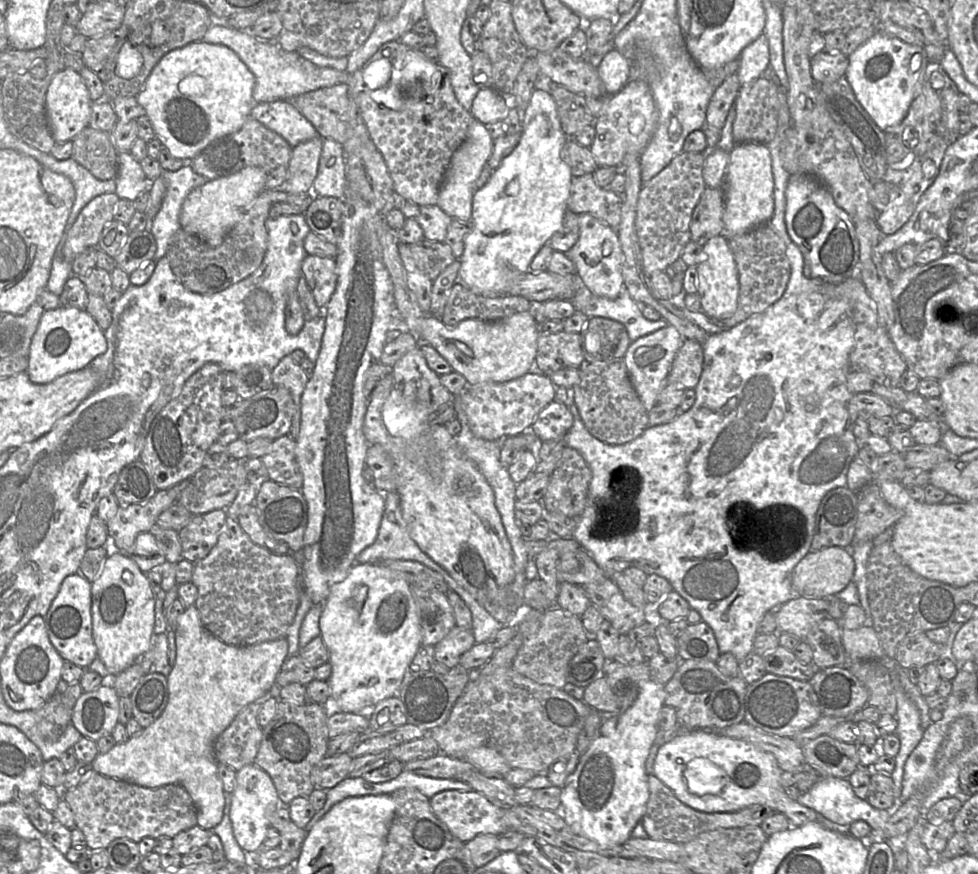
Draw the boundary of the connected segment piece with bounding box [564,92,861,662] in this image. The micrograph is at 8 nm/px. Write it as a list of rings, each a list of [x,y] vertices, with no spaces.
[[[780,92],[779,128],[772,141],[766,144],[772,159],[774,178],[774,213],[768,224],[786,245],[791,274],[783,296],[764,311],[753,314],[743,322],[720,333],[709,334],[703,345],[704,365],[701,378],[695,388],[696,399],[693,407],[671,423],[647,427],[636,439],[621,445],[604,443],[585,427],[574,404],[573,392],[569,391],[564,404],[573,415],[573,425],[565,436],[566,447],[578,451],[591,471],[587,501],[583,512],[576,520],[573,538],[591,555],[606,575],[622,573],[635,567],[647,575],[655,574],[667,579],[673,591],[681,595],[696,610],[714,632],[720,654],[731,653],[738,662],[753,652],[757,627],[763,616],[772,609],[788,602],[796,596],[791,587],[791,577],[795,566],[809,552],[815,527],[815,516],[823,497],[832,489],[847,486],[847,472],[861,447],[853,433],[857,412],[853,405],[853,393],[847,387],[847,372],[850,354],[855,340],[855,324],[850,305],[827,297],[820,292],[821,283],[826,281],[812,278],[805,269],[804,257],[799,247],[791,240],[785,222],[785,191],[790,174],[783,167],[782,146],[789,123],[789,111],[785,97]]]

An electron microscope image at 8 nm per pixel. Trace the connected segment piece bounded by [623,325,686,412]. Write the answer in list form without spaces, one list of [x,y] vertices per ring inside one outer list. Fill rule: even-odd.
[[[669,325],[638,338],[628,347],[623,361],[631,383],[648,412],[658,403],[659,393],[667,380],[673,360],[685,340],[686,338],[674,326]]]

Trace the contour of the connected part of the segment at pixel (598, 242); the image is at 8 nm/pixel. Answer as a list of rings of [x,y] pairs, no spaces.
[[[579,214],[578,219],[579,239],[565,254],[575,265],[581,287],[587,288],[596,296],[615,299],[624,291],[621,271],[623,253],[618,233],[614,228],[590,214]]]

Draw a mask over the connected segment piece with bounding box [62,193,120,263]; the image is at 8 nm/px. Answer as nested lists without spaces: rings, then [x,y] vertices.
[[[116,193],[102,194],[81,210],[62,248],[66,261],[72,263],[83,251],[98,245],[103,229],[114,220],[114,207],[119,200]]]

